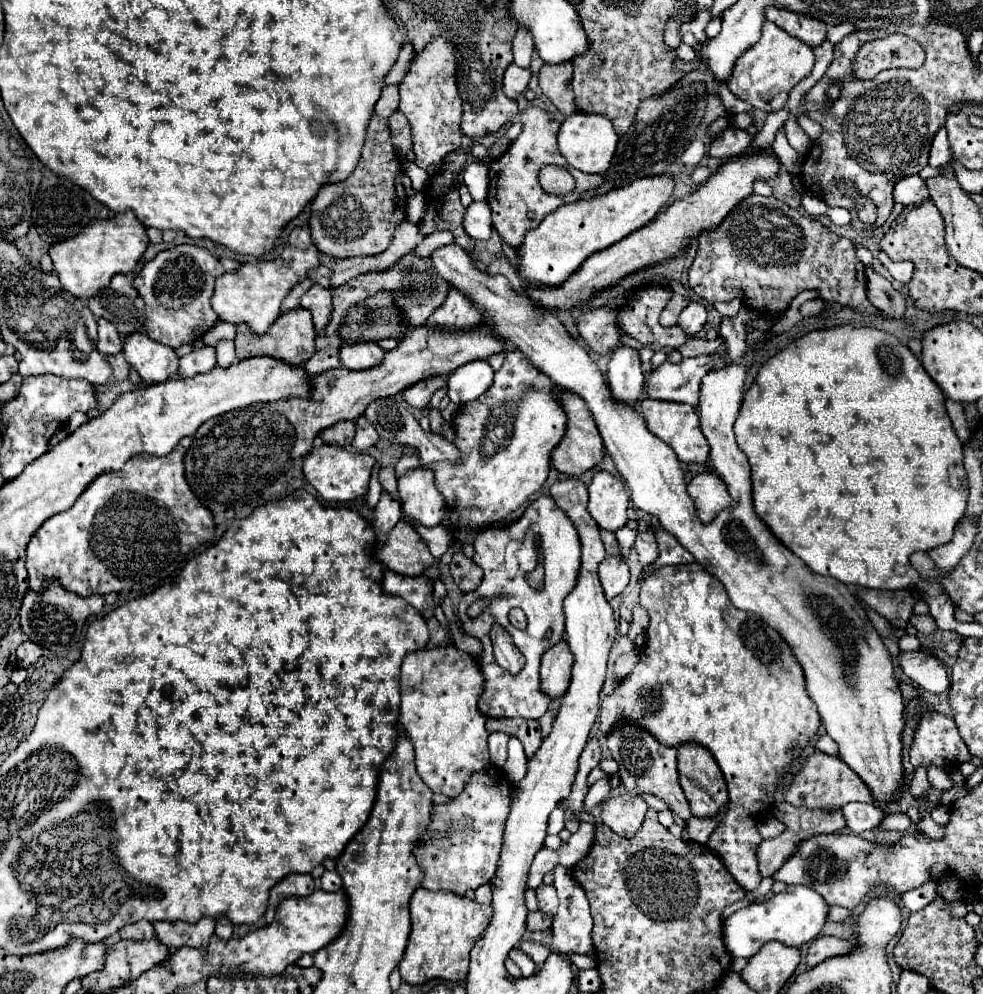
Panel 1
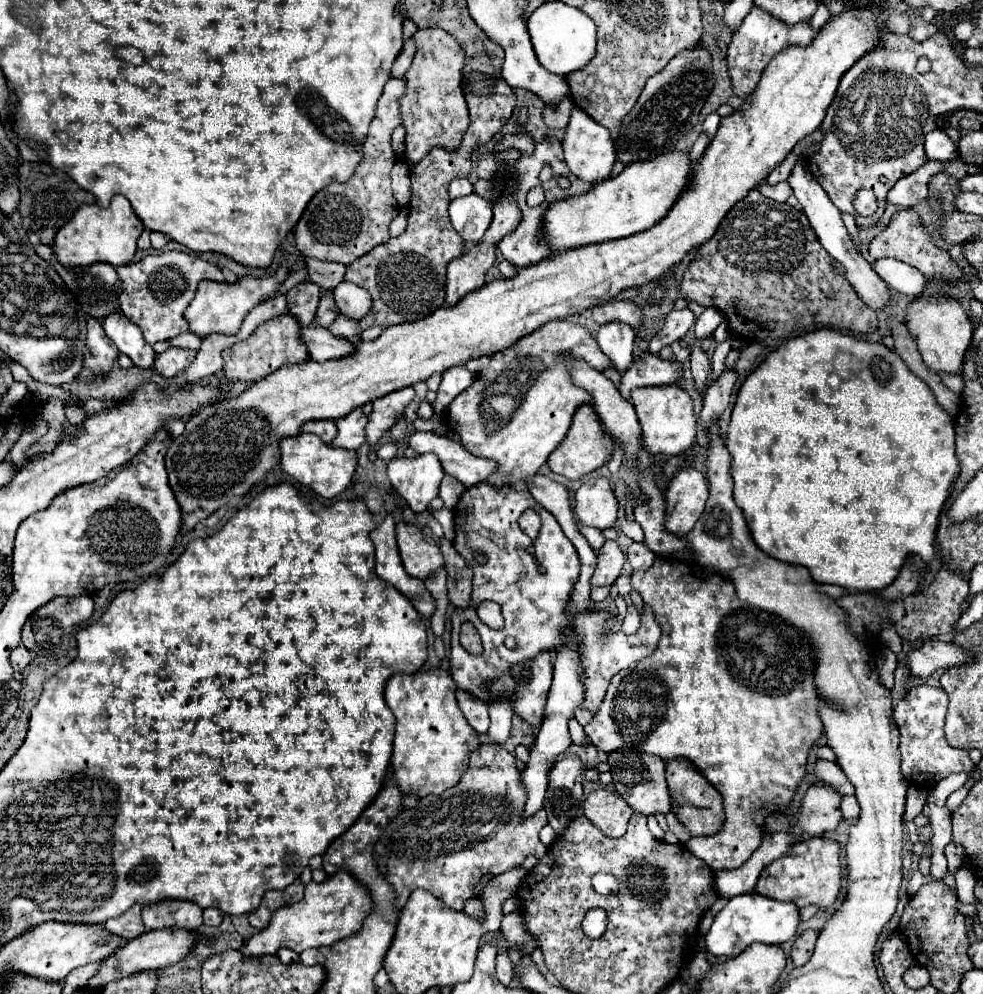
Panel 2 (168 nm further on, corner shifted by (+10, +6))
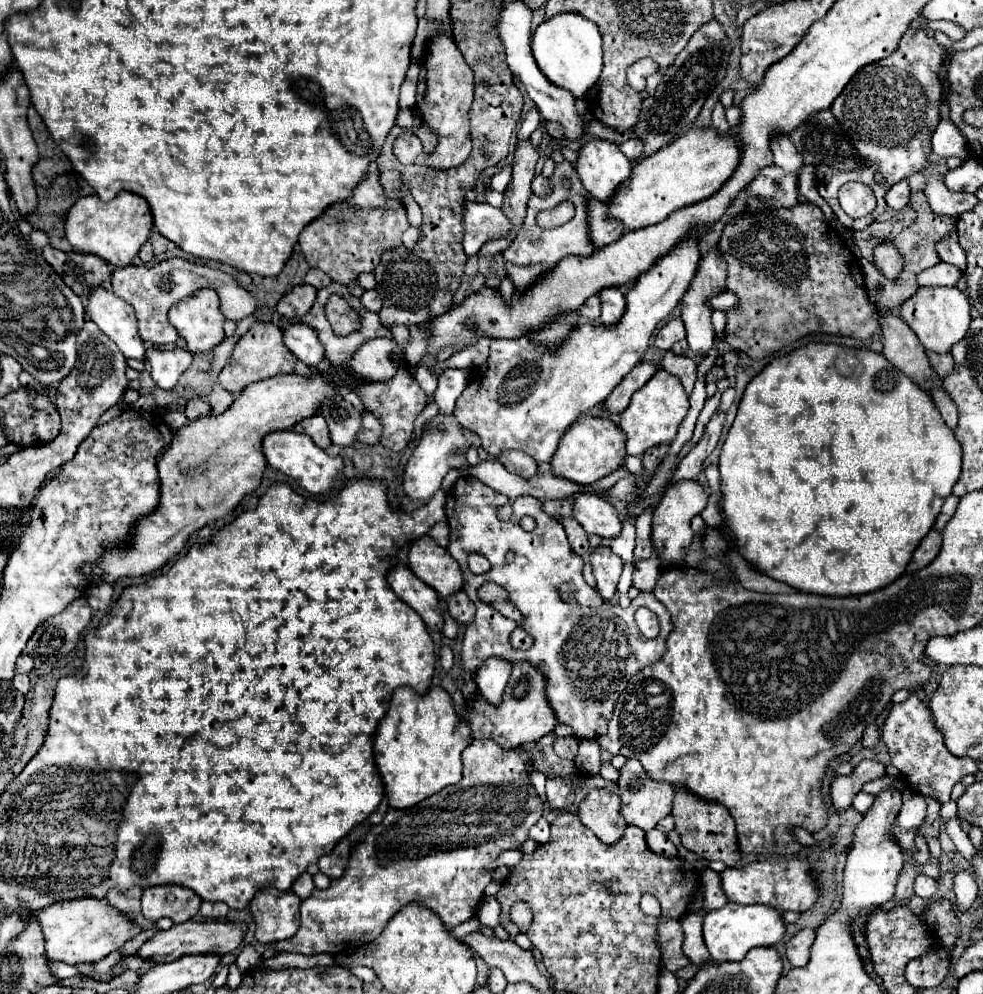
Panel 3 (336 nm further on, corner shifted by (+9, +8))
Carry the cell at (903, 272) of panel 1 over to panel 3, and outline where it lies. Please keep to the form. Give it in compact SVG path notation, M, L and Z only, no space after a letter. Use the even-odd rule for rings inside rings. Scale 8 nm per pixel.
M939 261L937 265L933 265L927 271L919 273L917 281L919 281L919 287L925 287L925 285L933 285L933 287L937 287L937 285L955 287L961 275L963 275L963 271L957 269L955 265L949 265L949 263Z

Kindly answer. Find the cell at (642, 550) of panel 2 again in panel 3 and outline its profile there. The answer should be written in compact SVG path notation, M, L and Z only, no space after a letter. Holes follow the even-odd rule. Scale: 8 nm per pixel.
M657 557L635 563L635 573L633 573L635 589L639 589L643 593L651 593L657 579L659 579L659 559Z

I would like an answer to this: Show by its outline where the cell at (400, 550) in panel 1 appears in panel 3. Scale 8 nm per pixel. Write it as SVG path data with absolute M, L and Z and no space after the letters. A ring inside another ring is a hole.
M429 535L411 543L409 567L423 583L433 587L441 599L447 599L451 593L463 589L463 573L459 563Z

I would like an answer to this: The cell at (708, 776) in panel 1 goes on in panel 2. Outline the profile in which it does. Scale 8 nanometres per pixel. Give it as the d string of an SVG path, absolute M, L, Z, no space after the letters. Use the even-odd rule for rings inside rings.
M672 759L666 763L666 781L672 795L672 813L688 827L690 835L714 835L724 821L722 795L710 781L686 759Z

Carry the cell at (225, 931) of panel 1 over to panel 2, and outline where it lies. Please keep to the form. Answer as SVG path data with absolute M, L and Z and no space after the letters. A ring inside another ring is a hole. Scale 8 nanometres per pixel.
M214 907L204 909L204 925L208 925L208 927L218 927L220 923L222 923L222 913L220 913L218 909L214 909Z

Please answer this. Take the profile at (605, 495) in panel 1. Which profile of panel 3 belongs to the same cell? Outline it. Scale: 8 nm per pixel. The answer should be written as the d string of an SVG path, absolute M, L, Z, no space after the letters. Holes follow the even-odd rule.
M583 493L573 503L573 519L589 533L599 537L617 537L621 533L621 523L617 509L595 493Z

